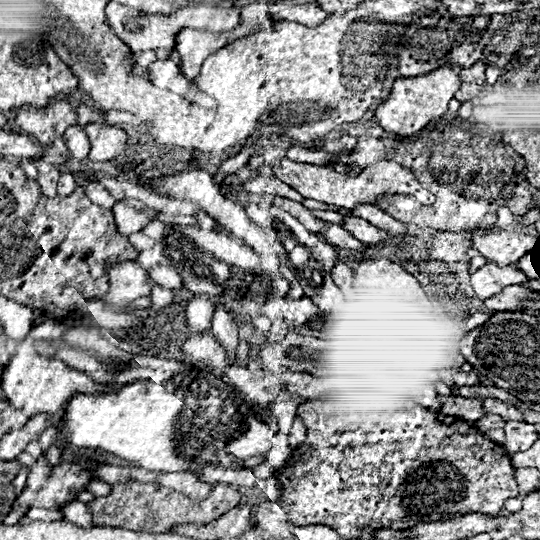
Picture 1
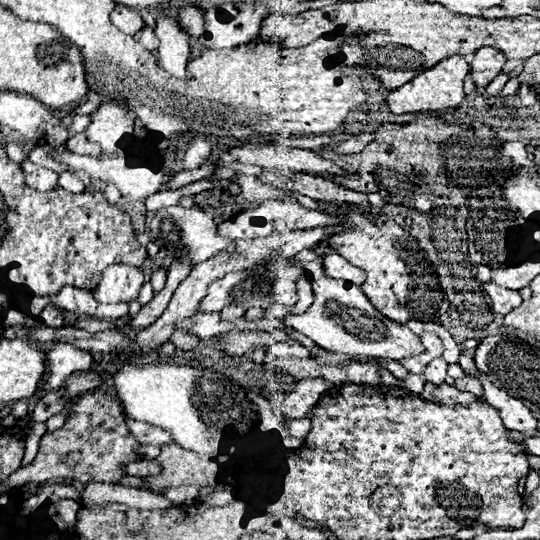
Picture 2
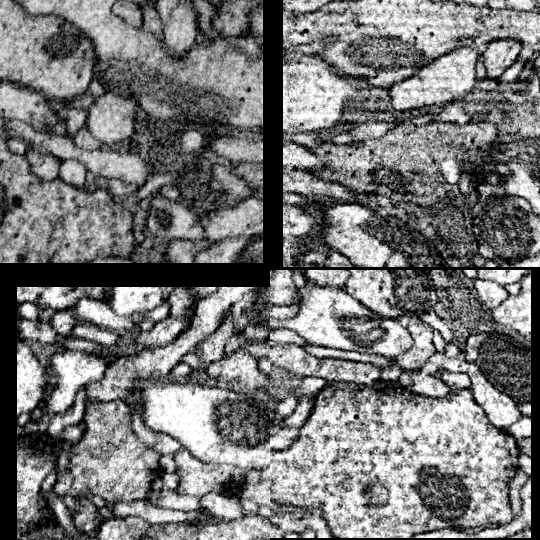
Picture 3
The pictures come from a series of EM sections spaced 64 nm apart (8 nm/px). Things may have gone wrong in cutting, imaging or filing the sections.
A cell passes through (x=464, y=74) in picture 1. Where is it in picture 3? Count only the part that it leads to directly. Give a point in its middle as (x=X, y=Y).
(x=502, y=54)

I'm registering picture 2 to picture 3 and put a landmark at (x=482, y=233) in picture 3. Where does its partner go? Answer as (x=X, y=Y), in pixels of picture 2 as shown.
(x=471, y=236)

